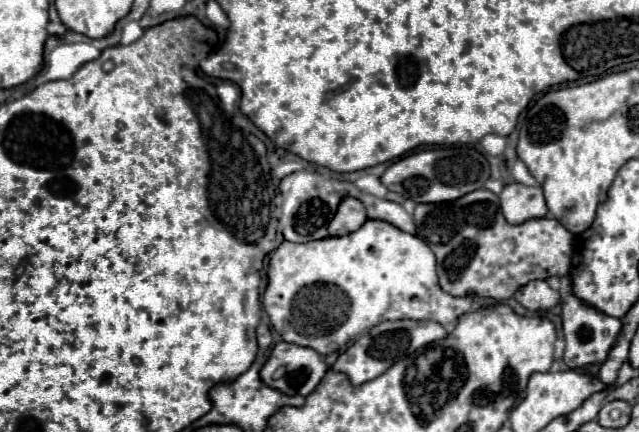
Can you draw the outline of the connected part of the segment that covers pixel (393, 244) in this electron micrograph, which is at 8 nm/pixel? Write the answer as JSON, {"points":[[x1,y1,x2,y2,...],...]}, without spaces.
{"points":[[373,219,345,237,327,237,303,245,283,241,277,251,269,255,267,287,263,291,263,309,281,339,301,347,311,347,319,355,343,349,363,331,389,319,437,321,449,325,463,313,471,311,471,303,473,297,451,297,441,291,435,275,435,255,421,237,405,233,391,223]]}

